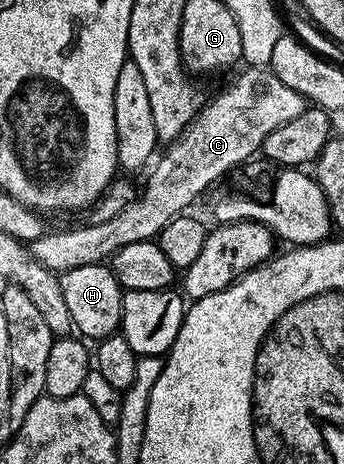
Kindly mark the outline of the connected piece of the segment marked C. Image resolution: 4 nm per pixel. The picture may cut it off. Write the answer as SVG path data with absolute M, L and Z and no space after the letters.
M249 67L244 70L218 97L213 97L202 106L193 121L179 134L174 141L168 142L165 154L156 158L155 164L148 170L149 178L145 181L145 190L138 192L133 202L119 215L115 215L107 223L90 225L82 223L78 229L63 229L59 233L47 231L44 236L28 242L27 248L33 258L43 267L58 275L84 265L100 265L108 262L117 249L127 247L127 243L152 241L157 234L171 223L171 219L182 216L185 209L204 189L209 189L224 173L236 170L246 161L256 158L261 153L261 144L271 131L283 127L283 123L291 123L291 119L299 119L307 108L307 97L287 87L269 67Z

